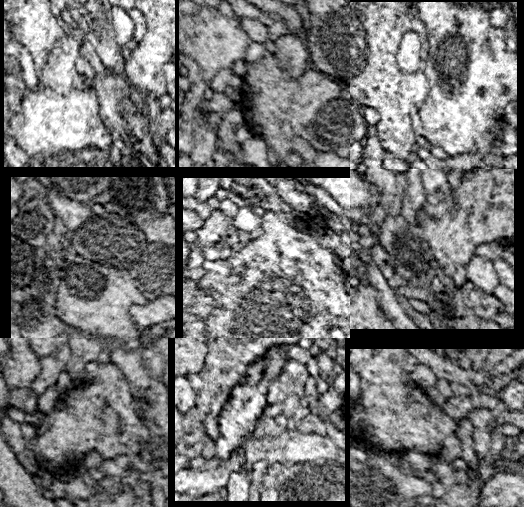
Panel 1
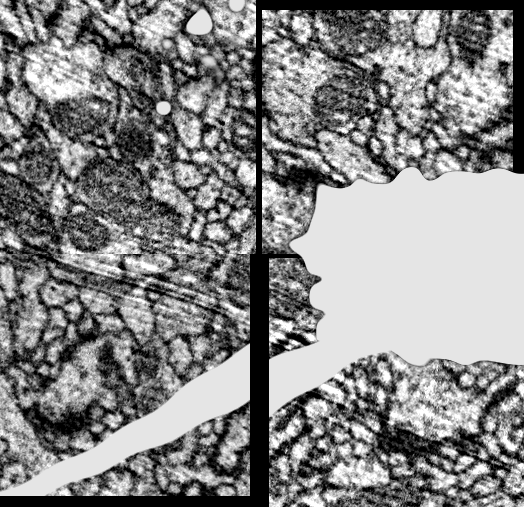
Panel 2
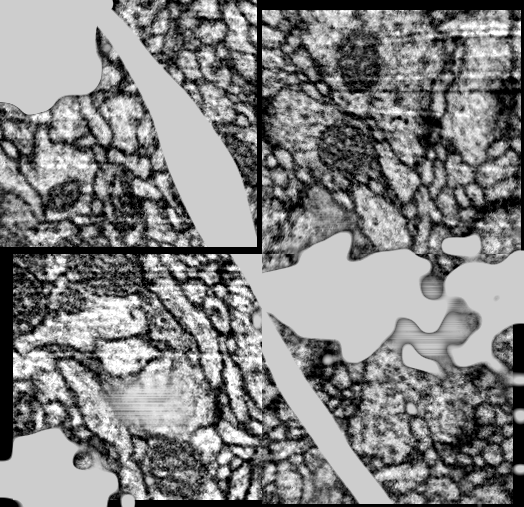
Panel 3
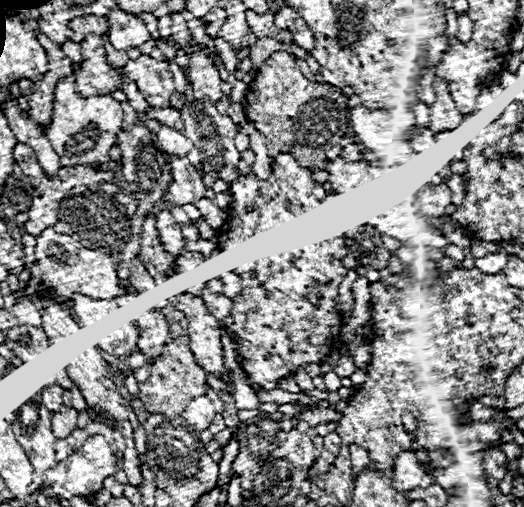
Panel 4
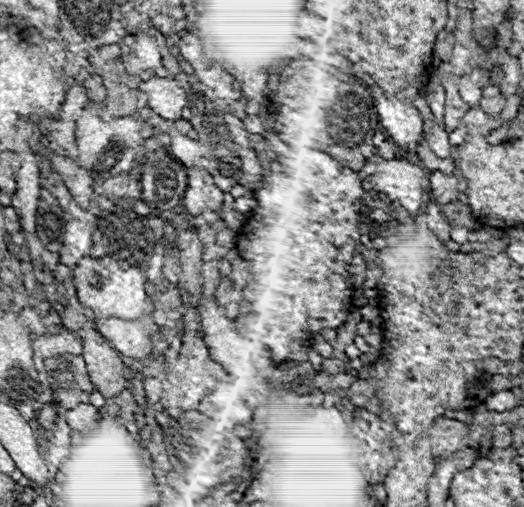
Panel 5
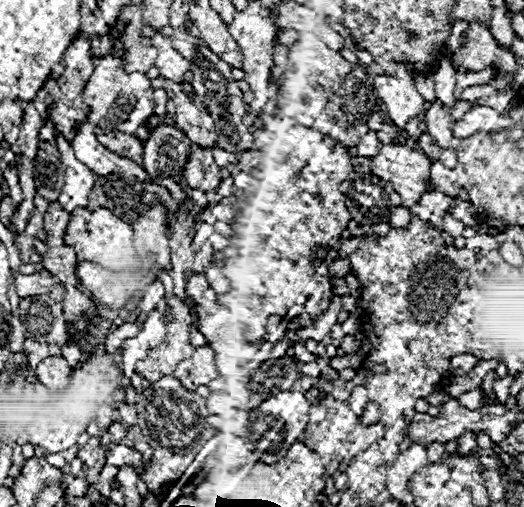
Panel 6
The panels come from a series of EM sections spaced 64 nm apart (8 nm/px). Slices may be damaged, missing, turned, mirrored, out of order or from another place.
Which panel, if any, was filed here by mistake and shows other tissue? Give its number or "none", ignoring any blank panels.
none

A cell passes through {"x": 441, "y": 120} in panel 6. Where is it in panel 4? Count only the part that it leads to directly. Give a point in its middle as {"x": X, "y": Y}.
{"x": 423, "y": 142}

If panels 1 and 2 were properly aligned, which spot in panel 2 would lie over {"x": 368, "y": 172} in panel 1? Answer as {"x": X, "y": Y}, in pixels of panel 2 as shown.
{"x": 380, "y": 155}

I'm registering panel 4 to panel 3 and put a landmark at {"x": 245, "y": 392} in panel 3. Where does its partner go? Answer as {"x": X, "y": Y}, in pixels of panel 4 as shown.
{"x": 239, "y": 367}

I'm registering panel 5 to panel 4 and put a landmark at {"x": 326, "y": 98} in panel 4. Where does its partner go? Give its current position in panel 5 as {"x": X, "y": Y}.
{"x": 354, "y": 92}

